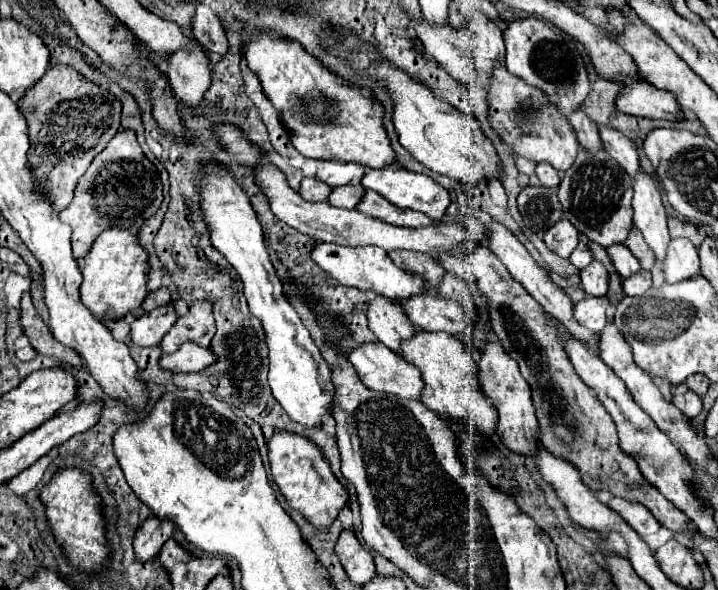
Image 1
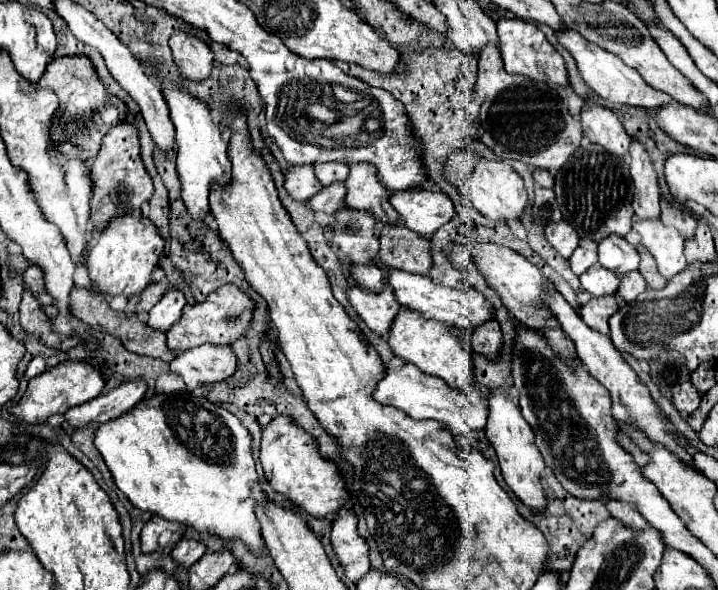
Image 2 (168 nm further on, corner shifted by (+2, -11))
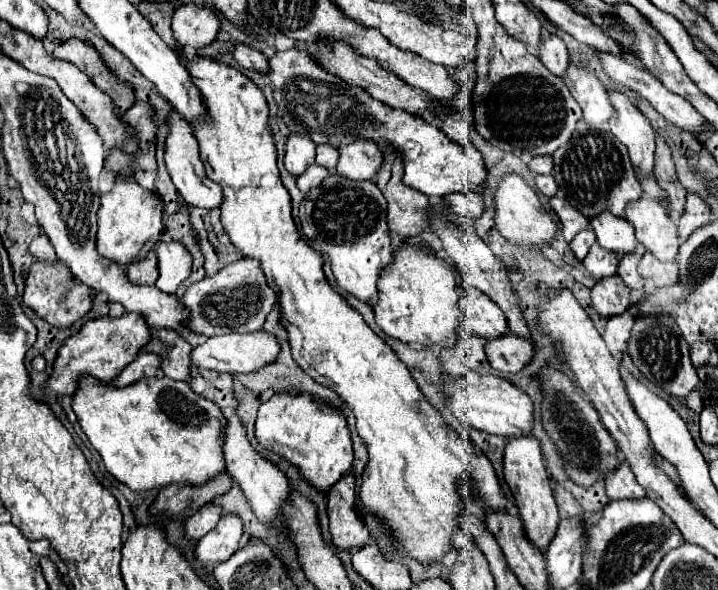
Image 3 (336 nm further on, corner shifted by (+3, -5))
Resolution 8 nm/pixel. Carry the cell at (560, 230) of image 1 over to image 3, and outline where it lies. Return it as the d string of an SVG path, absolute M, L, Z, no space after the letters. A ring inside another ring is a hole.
M553 197L551 201L551 207L555 209L555 213L559 215L561 219L561 231L563 231L563 237L565 241L569 243L581 229L585 229L589 225L589 219L585 215L581 215L581 211L577 211L565 197Z

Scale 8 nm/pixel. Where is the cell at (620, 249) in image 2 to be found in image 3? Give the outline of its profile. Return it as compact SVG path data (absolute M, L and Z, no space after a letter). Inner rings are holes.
M599 213L589 219L591 227L597 233L599 245L611 249L619 255L631 253L637 245L633 225L625 217L617 217L613 213Z

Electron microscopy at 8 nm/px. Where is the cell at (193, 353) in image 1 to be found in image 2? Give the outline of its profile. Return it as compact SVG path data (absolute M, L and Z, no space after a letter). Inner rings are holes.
M202 345L174 357L170 371L180 375L190 391L206 383L218 383L234 375L236 355L228 345Z

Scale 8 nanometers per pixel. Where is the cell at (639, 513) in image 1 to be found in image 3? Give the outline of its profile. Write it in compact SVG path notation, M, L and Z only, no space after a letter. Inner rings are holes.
M621 461L615 471L605 477L605 487L611 499L637 499L645 497L645 489L637 483L631 465L627 461Z

